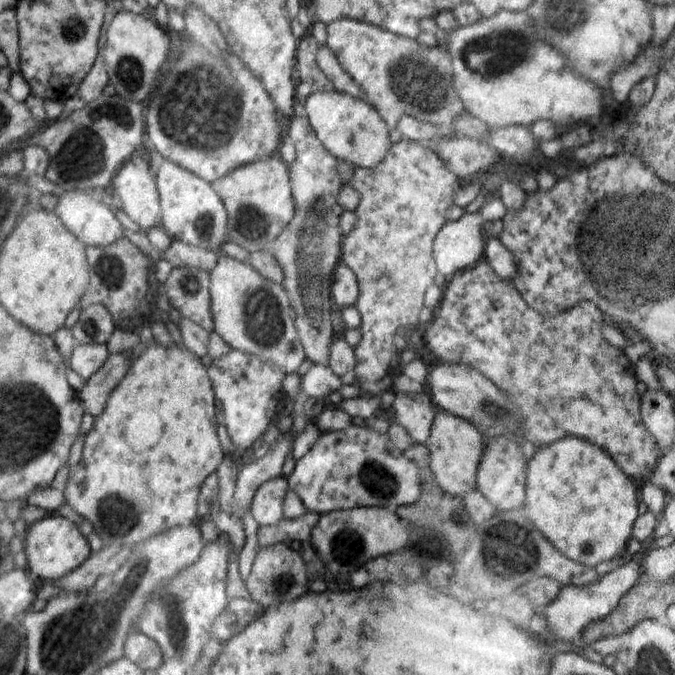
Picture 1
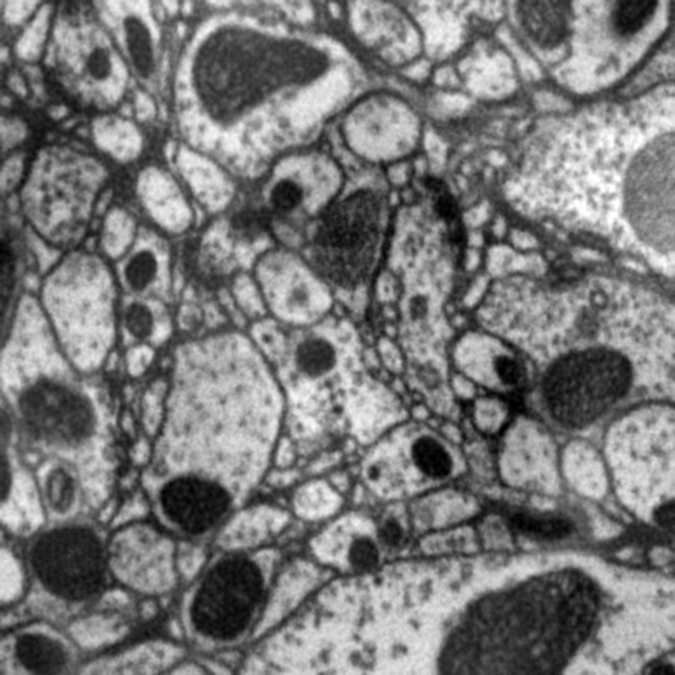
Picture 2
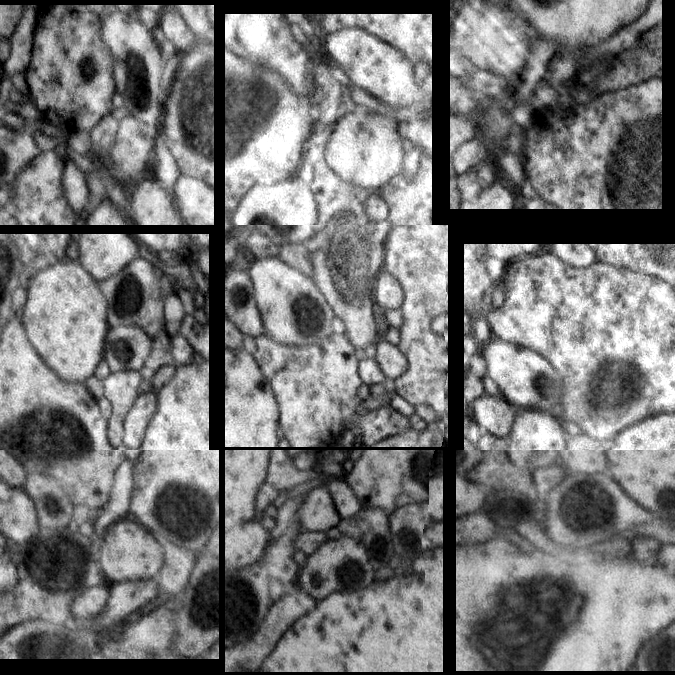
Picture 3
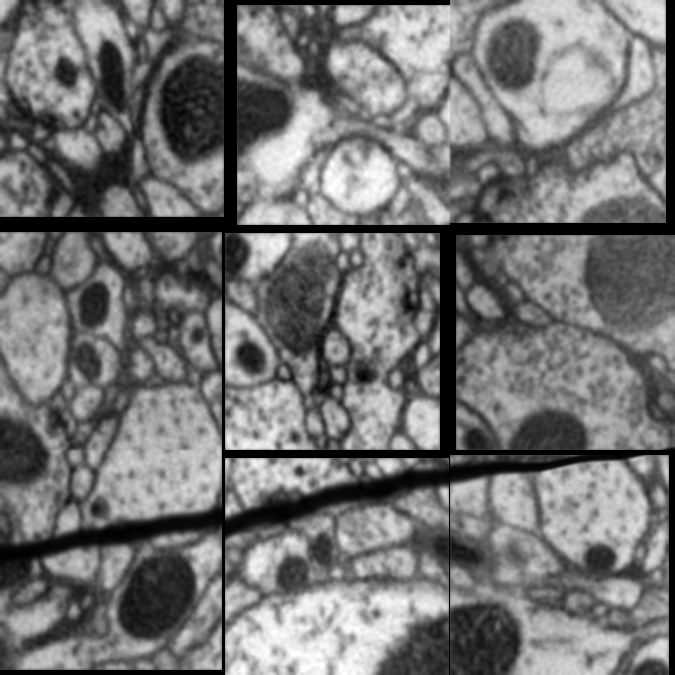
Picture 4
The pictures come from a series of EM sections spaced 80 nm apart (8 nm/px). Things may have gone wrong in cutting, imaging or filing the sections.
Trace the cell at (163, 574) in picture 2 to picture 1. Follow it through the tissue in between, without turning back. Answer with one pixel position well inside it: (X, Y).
(55, 547)

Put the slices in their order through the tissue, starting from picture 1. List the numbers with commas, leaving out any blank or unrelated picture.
1, 3, 4, 2

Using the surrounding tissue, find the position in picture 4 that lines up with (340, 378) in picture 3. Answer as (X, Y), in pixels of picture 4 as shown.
(283, 430)

